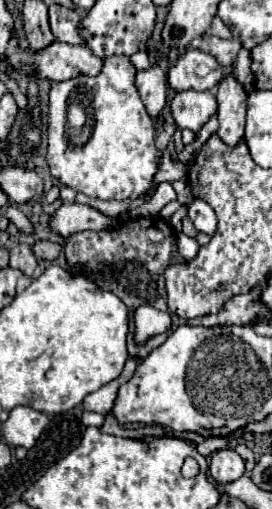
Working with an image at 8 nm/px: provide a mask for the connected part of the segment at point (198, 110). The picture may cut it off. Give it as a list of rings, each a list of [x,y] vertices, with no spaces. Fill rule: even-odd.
[[[178,92],[172,100],[172,114],[178,128],[198,132],[210,120],[210,116],[216,114],[216,98],[212,92]]]

